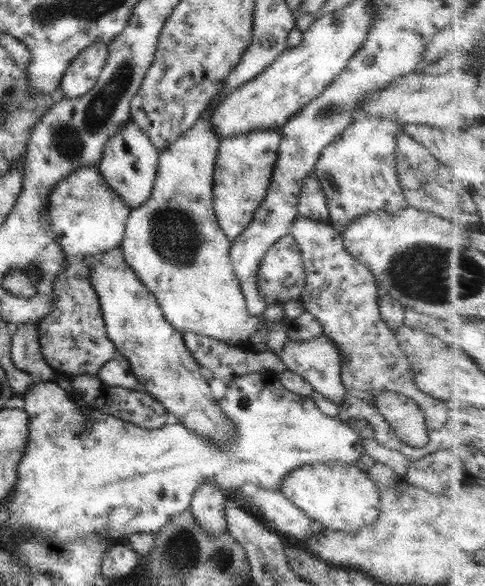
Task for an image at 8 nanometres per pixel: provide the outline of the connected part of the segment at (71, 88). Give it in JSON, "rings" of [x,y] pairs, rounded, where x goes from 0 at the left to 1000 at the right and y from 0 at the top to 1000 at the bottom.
{"rings":[[[194,75],[159,96],[126,133],[124,155],[138,171],[173,164],[198,143],[221,101],[221,78]]]}

